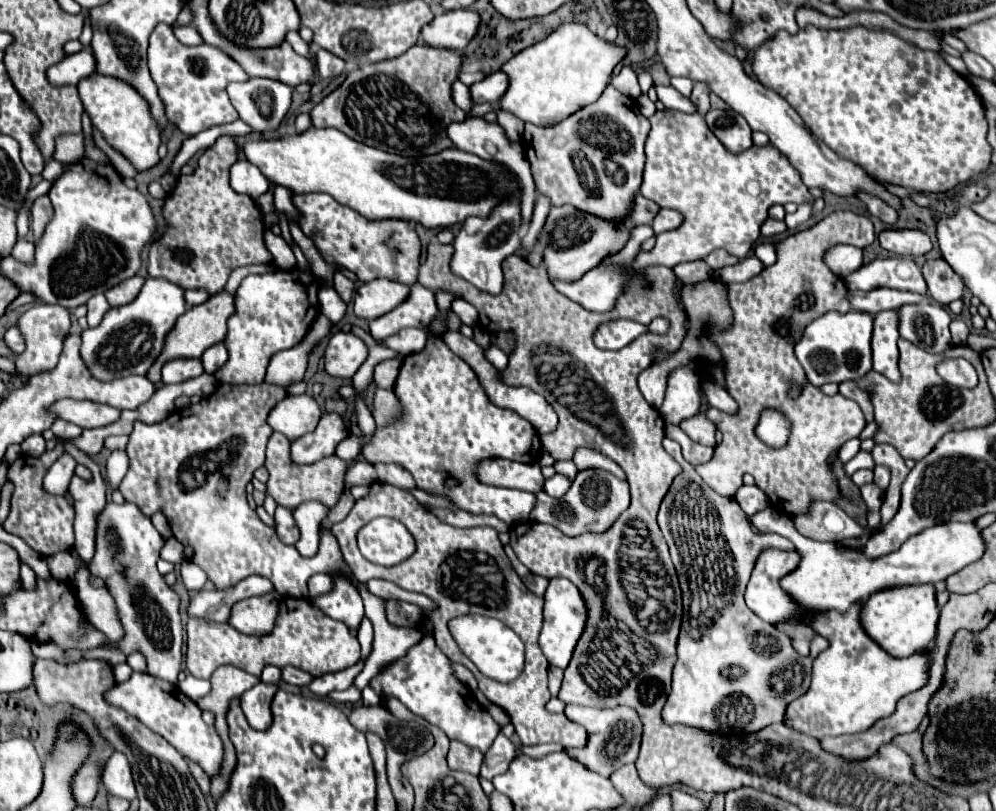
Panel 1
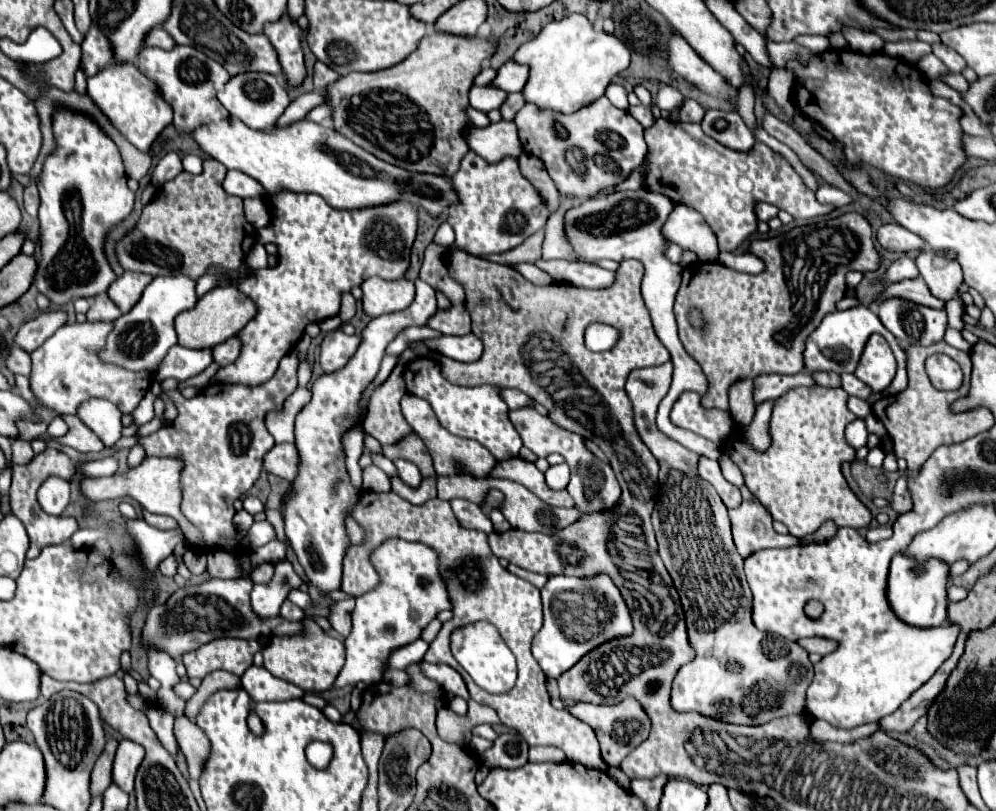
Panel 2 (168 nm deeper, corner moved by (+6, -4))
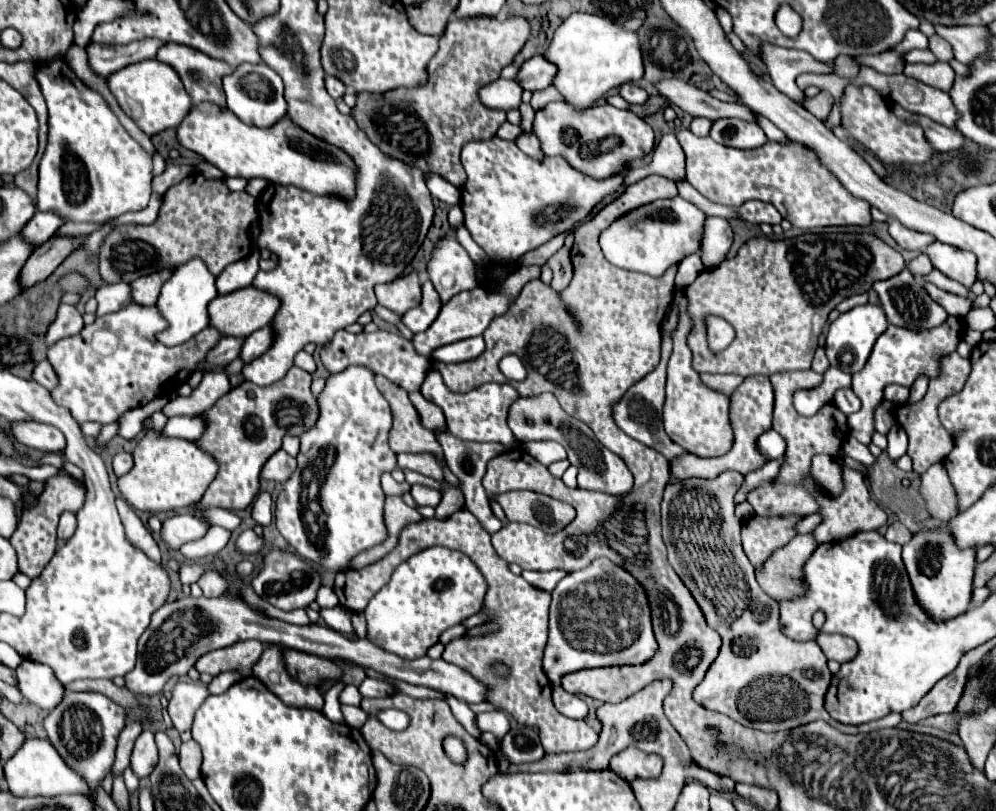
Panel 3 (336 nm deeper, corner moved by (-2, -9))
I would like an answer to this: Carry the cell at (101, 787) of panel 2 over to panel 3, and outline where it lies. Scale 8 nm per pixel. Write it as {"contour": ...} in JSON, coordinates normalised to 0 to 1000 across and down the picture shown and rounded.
{"contour":[[[141,888],[127,893],[127,898],[120,903],[118,922],[116,922],[116,940],[112,945],[114,957],[124,952],[124,947],[131,942],[131,930],[133,930],[133,922],[135,922],[135,912],[139,910],[141,903],[143,903],[143,890]]]}

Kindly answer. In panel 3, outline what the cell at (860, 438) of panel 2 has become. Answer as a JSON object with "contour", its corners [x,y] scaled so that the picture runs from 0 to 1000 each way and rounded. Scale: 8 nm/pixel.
{"contour":[[[952,390],[952,395],[946,402],[936,404],[932,409],[918,409],[918,407],[912,407],[912,404],[908,407],[908,404],[892,402],[890,409],[886,409],[884,417],[880,419],[878,432],[876,432],[869,451],[865,454],[865,459],[859,459],[855,464],[855,481],[865,493],[865,506],[851,513],[853,535],[859,538],[859,543],[863,543],[863,547],[871,550],[873,543],[876,543],[876,533],[878,533],[876,508],[884,498],[884,493],[888,491],[886,488],[888,476],[904,473],[904,476],[914,478],[918,473],[918,469],[924,466],[924,464],[930,464],[932,469],[942,466],[946,441],[960,434],[968,409],[970,409],[968,392],[956,392],[956,390]]]}

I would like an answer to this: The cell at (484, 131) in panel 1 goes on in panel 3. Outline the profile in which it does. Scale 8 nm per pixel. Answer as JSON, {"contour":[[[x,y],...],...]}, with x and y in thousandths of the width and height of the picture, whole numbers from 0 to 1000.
{"contour":[[[522,128],[522,138],[524,138],[524,163],[532,163],[534,160],[534,148],[536,148],[536,133],[532,128]]]}

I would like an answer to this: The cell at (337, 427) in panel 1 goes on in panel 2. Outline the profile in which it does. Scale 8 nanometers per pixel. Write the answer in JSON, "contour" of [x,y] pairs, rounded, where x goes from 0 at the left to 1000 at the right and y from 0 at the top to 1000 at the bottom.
{"contour":[[[285,546],[285,549],[275,549],[267,561],[265,561],[265,578],[273,586],[279,586],[283,591],[297,591],[297,581],[301,578],[299,568],[299,556],[295,546]]]}

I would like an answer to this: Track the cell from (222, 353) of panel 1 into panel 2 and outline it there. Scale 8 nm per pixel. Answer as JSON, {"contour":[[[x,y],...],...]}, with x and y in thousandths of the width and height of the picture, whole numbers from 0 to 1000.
{"contour":[[[231,416],[229,420],[225,420],[225,423],[221,423],[221,425],[217,425],[213,430],[215,448],[221,450],[221,453],[231,450],[239,440],[239,435],[241,435],[241,420],[239,420],[239,416]]]}

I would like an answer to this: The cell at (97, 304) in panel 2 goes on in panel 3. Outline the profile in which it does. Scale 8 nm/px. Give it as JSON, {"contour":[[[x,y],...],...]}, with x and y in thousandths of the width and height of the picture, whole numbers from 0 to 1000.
{"contour":[[[104,350],[96,360],[98,385],[96,390],[104,390],[110,385],[118,385],[131,372],[131,350]]]}

